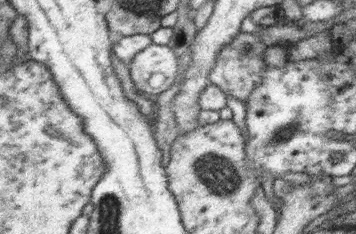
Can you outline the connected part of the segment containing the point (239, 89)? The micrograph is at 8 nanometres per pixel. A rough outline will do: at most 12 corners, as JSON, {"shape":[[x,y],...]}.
{"shape":[[240,32],[219,50],[210,84],[245,102],[270,70],[267,47]]}

